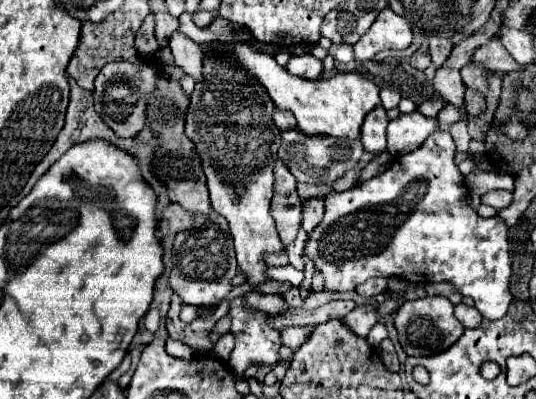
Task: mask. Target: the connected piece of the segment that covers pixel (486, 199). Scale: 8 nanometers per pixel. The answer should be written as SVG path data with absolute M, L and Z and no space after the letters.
M489 191L489 193L481 195L481 203L491 205L491 207L495 207L497 211L499 211L499 209L505 209L505 207L511 203L511 199L513 199L513 195L511 195L509 191Z

